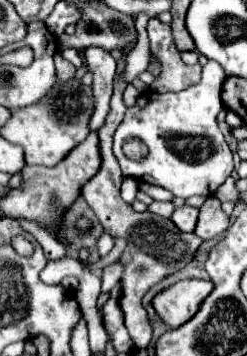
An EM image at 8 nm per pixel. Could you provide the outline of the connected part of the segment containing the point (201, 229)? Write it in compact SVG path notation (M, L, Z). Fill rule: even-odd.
M208 196L200 208L200 218L194 234L200 236L202 240L210 240L224 234L228 226L230 226L230 218L222 212L220 200L216 196Z

